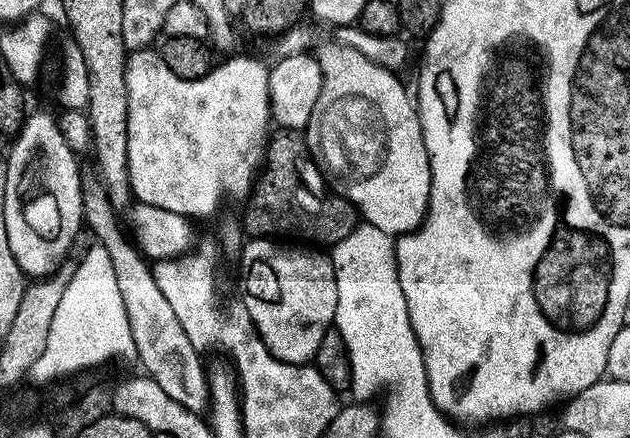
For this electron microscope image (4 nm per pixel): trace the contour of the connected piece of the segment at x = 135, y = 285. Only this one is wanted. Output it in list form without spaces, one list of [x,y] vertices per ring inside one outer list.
[[[99,183],[89,184],[84,188],[84,211],[82,218],[87,229],[93,233],[100,248],[108,253],[112,270],[123,297],[124,310],[127,311],[131,335],[135,347],[136,360],[140,360],[144,374],[175,402],[192,413],[206,414],[210,408],[209,380],[207,369],[204,369],[202,356],[191,346],[191,341],[184,334],[179,319],[169,306],[161,290],[155,283],[150,264],[142,256],[140,250],[124,237],[115,211]]]

